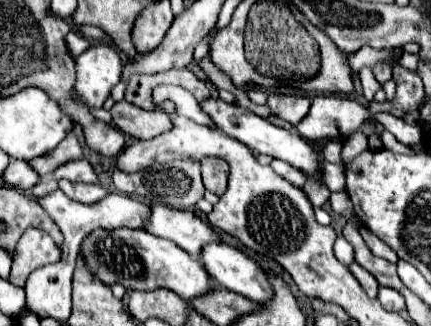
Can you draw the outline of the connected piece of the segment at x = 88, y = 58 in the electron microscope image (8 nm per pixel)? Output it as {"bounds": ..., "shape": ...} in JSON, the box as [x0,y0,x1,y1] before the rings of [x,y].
{"bounds":[75,43,123,109],"shape":[[[105,43],[91,45],[75,59],[75,67],[75,95],[83,99],[89,109],[101,109],[103,101],[121,79],[123,63],[119,53]]]}

